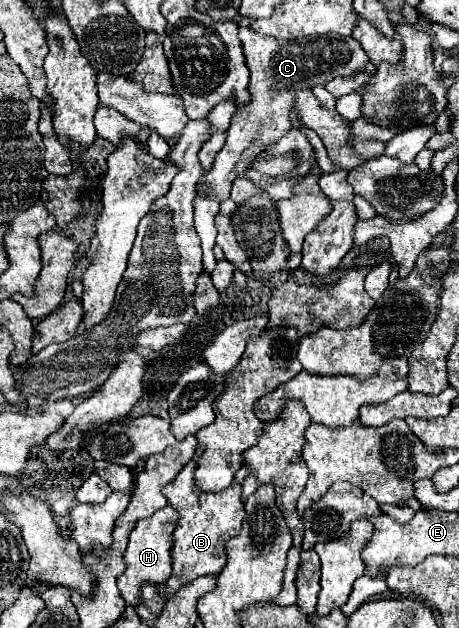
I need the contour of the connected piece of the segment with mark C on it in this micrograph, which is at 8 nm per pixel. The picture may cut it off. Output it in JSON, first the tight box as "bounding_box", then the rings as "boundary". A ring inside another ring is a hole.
{"bounding_box":[206,16,376,200],"boundary":[[[242,16],[238,20],[238,34],[244,48],[246,64],[250,70],[250,94],[252,100],[240,116],[232,118],[232,124],[226,132],[226,144],[216,154],[212,170],[206,176],[206,182],[212,188],[218,188],[218,198],[224,200],[230,196],[230,184],[236,176],[244,174],[248,160],[264,148],[264,144],[274,144],[282,136],[290,132],[288,114],[294,104],[294,92],[300,88],[308,88],[320,82],[330,82],[334,78],[352,78],[356,74],[376,74],[376,66],[368,58],[368,54],[360,48],[360,42],[352,36],[340,34],[314,34],[296,40],[278,40],[272,36],[264,36],[250,28],[252,18]]]}

